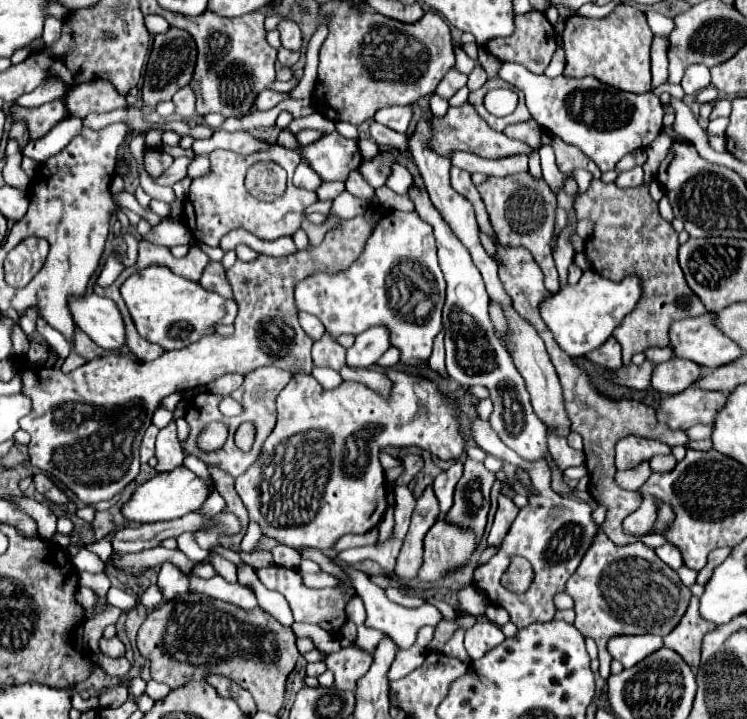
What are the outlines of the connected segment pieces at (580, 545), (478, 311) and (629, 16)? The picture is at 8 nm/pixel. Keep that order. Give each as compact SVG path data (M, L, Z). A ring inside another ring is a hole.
M555 492L549 496L533 494L529 496L529 504L519 510L503 544L499 546L499 552L487 564L481 564L475 570L475 586L481 588L493 604L503 606L517 628L525 628L533 622L549 622L557 612L553 596L563 592L567 578L579 566L595 538L595 532L599 532L599 524L591 518L591 506L587 502ZM515 554L525 556L535 570L535 578L525 594L511 594L511 590L503 588L499 582L509 566L511 556Z
M413 184L407 194L409 194L411 202L415 204L415 212L421 216L421 220L425 220L427 224L433 226L433 234L437 240L439 266L441 266L441 270L445 274L445 282L447 282L447 300L443 306L447 374L463 386L485 384L491 390L491 400L495 406L489 422L491 422L491 428L497 432L497 436L511 450L515 450L523 460L527 460L527 462L545 460L545 456L549 454L547 428L533 412L523 376L519 374L511 356L505 352L505 348L499 344L499 340L495 336L495 328L487 314L489 296L487 296L487 290L483 288L479 270L475 268L467 248L455 238L455 234L451 234L449 224L443 220L439 210L431 204L425 188Z
M619 4L609 16L591 20L583 16L571 16L565 20L565 32L563 32L563 48L567 54L567 66L565 66L565 76L569 78L583 78L583 76L595 76L603 84L611 84L613 88L625 90L625 92L635 92L643 94L649 92L649 48L651 48L653 32L647 24L645 12L639 10L633 4Z

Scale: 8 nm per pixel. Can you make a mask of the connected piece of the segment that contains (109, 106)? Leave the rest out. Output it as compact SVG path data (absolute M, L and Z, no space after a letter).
M101 78L67 92L69 114L77 118L85 118L91 112L111 112L123 106L127 106L125 96L121 96L111 82L103 82Z

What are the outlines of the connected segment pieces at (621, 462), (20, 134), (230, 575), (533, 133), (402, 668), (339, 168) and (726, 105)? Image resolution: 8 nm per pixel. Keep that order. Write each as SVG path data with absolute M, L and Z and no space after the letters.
M625 436L617 442L617 458L615 466L617 470L629 470L641 464L643 460L649 460L655 454L669 454L671 448L659 440L641 438L641 436Z
M17 122L17 124L13 124L11 130L9 130L9 138L15 140L15 142L19 144L19 150L23 150L23 148L27 146L27 142L29 142L29 132L27 132L25 122Z
M215 554L215 564L211 564L215 568L217 574L221 574L227 582L237 582L237 576L235 576L235 564L225 560L223 556Z
M527 120L527 122L521 122L521 124L511 124L503 130L509 138L517 138L517 140L523 140L525 144L533 146L533 148L539 148L541 142L541 128L539 124L535 124L535 120Z
M413 644L411 648L407 650L401 650L395 658L395 662L391 664L391 670L389 670L389 680L397 680L397 678L403 678L407 676L409 672L413 672L415 668L419 668L425 660L425 650L417 644Z
M339 132L325 134L323 140L303 148L305 160L323 180L347 180L349 172L361 164L355 138L343 138Z
M719 99L714 103L712 113L709 117L710 120L718 117L728 117L731 113L731 102L727 99Z

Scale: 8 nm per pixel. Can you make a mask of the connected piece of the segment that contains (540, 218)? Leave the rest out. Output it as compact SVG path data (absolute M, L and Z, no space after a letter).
M529 172L513 174L507 178L489 178L477 188L485 202L485 210L489 214L489 222L493 226L493 232L499 244L505 248L527 248L545 274L545 286L551 292L557 292L559 278L557 278L557 268L549 248L549 242L553 236L553 218L557 208L555 192L547 186L547 182L533 178Z

